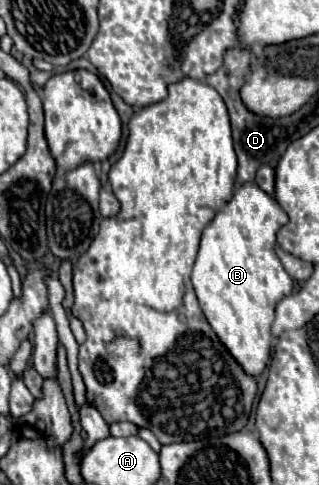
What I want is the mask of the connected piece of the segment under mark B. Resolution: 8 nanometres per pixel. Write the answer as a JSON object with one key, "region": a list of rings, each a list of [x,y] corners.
{"region":[[[255,184],[239,186],[233,198],[217,212],[215,220],[203,230],[201,246],[191,274],[191,282],[195,286],[195,294],[207,322],[221,338],[221,344],[245,370],[245,374],[253,378],[257,378],[265,370],[271,358],[271,324],[275,320],[275,306],[293,290],[293,280],[275,254],[275,234],[283,224],[287,224],[287,220],[289,218],[281,210],[281,206],[261,188],[257,188]]]}

